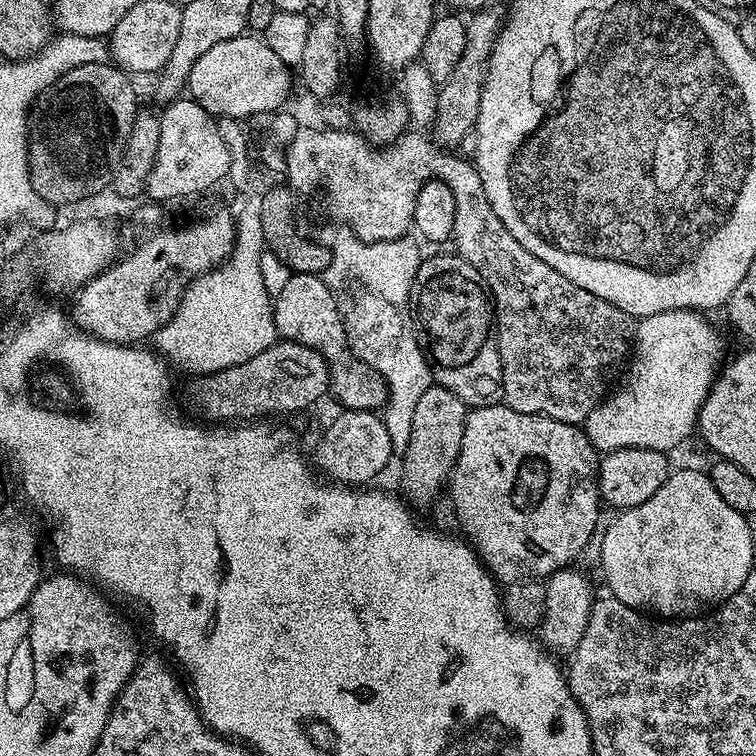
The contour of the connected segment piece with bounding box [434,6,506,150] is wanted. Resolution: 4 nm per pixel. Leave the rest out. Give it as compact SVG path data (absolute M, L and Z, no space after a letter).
M495 6L481 8L471 13L466 20L466 50L462 50L462 59L454 66L454 74L445 84L439 85L437 94L437 112L434 131L435 143L442 149L456 150L466 137L473 135L478 122L478 106L482 102L482 86L488 73L490 54L494 50L500 30L504 27L505 13Z

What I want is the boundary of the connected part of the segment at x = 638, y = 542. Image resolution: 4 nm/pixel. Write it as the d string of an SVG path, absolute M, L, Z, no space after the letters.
M696 468L673 471L666 482L658 486L654 498L646 498L642 506L625 508L617 516L620 517L613 519L604 532L598 567L604 571L607 591L639 612L656 618L691 618L729 600L738 586L746 582L746 574L754 570L748 517L734 510L734 506L728 505L722 494L714 490L707 471L699 472Z

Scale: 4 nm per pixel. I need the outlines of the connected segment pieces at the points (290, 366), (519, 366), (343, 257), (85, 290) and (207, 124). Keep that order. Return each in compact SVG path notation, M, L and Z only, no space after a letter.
M283 338L262 350L262 354L254 354L254 358L246 358L246 362L238 362L238 366L200 374L193 380L196 381L188 388L188 404L198 415L205 416L200 418L208 422L250 422L255 418L276 418L279 412L300 412L318 403L330 392L326 358L318 354L318 350L310 350L310 346Z
M464 184L464 188L450 188L450 194L454 194L452 240L456 244L455 251L463 260L470 262L478 274L482 274L488 291L492 293L496 309L496 341L504 379L503 403L522 414L549 416L558 422L583 425L590 410L597 408L609 395L608 383L617 379L622 365L629 359L634 344L633 317L606 302L606 298L598 298L598 294L582 290L582 286L558 274L554 266L546 266L542 258L534 258L534 254L530 254L530 250L526 250L510 230L494 226L489 219L490 209L482 184L476 184L476 188L472 188L472 184Z
M342 226L335 232L332 242L329 241L330 266L323 272L324 281L330 288L330 292L334 294L339 313L343 316L348 348L362 362L366 362L368 366L372 366L374 370L382 374L387 382L388 401L382 415L384 425L390 433L393 453L398 456L402 456L409 445L414 409L426 390L434 384L412 311L412 286L420 269L420 263L424 259L419 246L421 247L419 241L412 236L391 239L390 242L366 243L365 240L358 238L348 228Z
M208 212L201 220L192 220L181 228L160 228L157 232L148 232L141 238L140 244L125 251L102 274L98 274L90 283L75 293L76 306L70 315L85 332L105 340L111 344L135 345L144 339L155 337L161 328L165 328L174 318L180 300L191 284L202 274L214 270L228 259L232 248L236 245L237 221L232 220L228 212Z
M177 98L167 105L160 116L162 142L158 142L158 158L148 179L147 199L184 200L199 192L208 192L231 168L230 150L217 124L217 117L191 98Z

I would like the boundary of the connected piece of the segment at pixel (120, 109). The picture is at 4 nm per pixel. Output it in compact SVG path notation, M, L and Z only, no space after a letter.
M112 62L103 64L78 66L77 69L70 70L63 74L53 85L47 88L35 104L32 105L28 113L28 173L32 179L32 188L48 204L61 206L60 204L76 204L79 200L88 200L91 196L99 194L103 188L107 189L112 183L112 176L116 172L120 160L124 157L126 142L130 138L130 130L136 121L138 105L136 105L136 88L132 85L133 77L125 69Z

